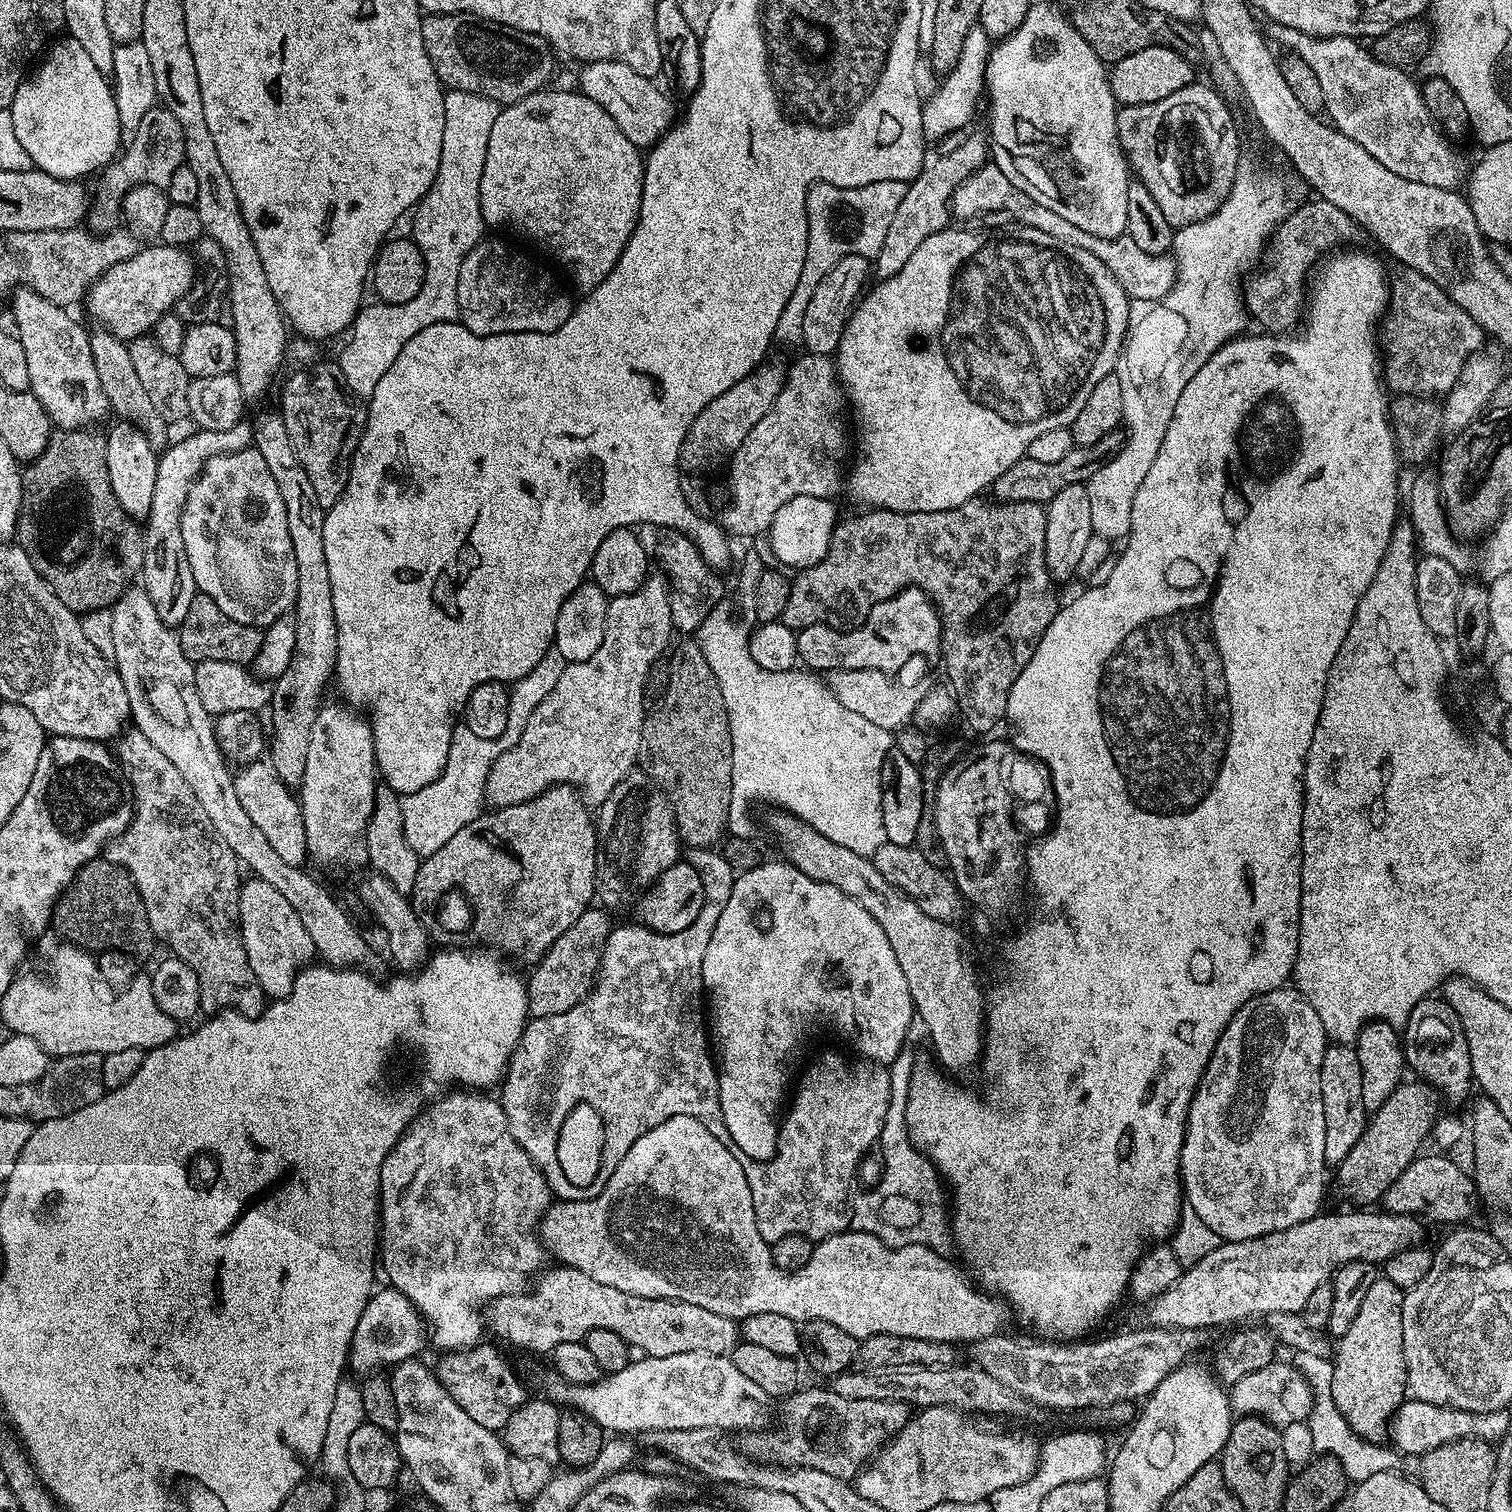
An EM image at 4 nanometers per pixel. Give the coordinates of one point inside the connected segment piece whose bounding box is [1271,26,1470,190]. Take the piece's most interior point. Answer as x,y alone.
1378,105

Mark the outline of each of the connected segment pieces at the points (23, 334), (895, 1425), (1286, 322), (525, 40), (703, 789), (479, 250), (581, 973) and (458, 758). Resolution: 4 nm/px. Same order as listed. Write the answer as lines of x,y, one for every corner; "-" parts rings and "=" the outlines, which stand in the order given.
17,287
12,300
14,325
26,350
30,390
42,402
57,429
87,428
110,416
108,398
98,380
94,354
90,354
89,329
84,329
67,308
60,308
32,288
=
801,1387
793,1396
787,1397
780,1408
780,1428
771,1430
752,1430
743,1438
743,1447
749,1453
772,1462
779,1462
790,1468
813,1468
826,1474
834,1474
834,1478
851,1481
864,1471
866,1465
876,1453
906,1426
910,1418
909,1405
902,1402
886,1402
870,1398
842,1398
842,1394
834,1394
831,1387
=
1312,198
1309,204
1304,204
1301,208
1300,205
1293,207
1292,212
1276,227
1276,231
1272,234
1272,239
1266,248
1266,255
1262,260
1264,269
1249,284
1247,281
1243,285
1244,307
1249,317
1253,321
1257,320
1264,327
1261,329
1272,334
1284,334
1295,329
1301,323
1302,313
1306,308
1306,281
1309,279
1314,265
1321,259
1320,252
1325,251
1324,253
1327,253
1339,245
1336,244
1339,240
1350,239
1352,228
1354,229
1353,220
1338,206
1330,203
1329,200
=
470,14
425,15
422,38
445,89
485,96
501,106
541,91
551,81
552,67
558,61
546,38
=
684,638
684,641
673,647
672,661
668,664
668,685
664,688
664,697
660,700
660,705
656,709
649,711
644,718
642,726
642,738
640,739
640,755
643,771
652,777
655,783
663,788
668,795
668,800
672,804
672,809
676,815
676,831
679,832
681,841
688,848
712,848
728,832
728,815
730,814
730,798
732,797
732,743
730,742
730,726
728,725
728,715
726,714
726,702
722,702
722,690
718,686
718,678
714,678
714,670
710,670
710,662
706,662
706,654
702,654
700,647
696,645
695,639
=
481,239
466,254
462,262
462,270
458,274
458,306
460,307
459,323
479,336
497,336
503,332
553,332
558,330
570,318
574,307
571,300
562,289
531,260
512,248
507,248
500,240
=
589,906
574,926
562,934
540,957
532,977
527,977
528,1010
533,1017
566,1014
578,1002
582,1002
592,992
596,977
600,975
600,963
608,935
612,933
614,921
597,906
=
457,723
450,738
450,754
443,775
432,780
430,786
407,793
400,801
407,842
421,858
442,850
462,826
482,815
486,808
484,791
488,775
504,750
490,739
478,738
465,723

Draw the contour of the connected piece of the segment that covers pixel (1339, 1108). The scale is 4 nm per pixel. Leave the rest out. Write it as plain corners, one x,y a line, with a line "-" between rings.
1333,1043
1325,1047
1322,1058
1322,1106
1326,1114
1325,1165
1339,1166
1342,1158
1354,1150
1354,1142
1362,1138
1366,1113
1362,1102
1362,1065
1352,1044

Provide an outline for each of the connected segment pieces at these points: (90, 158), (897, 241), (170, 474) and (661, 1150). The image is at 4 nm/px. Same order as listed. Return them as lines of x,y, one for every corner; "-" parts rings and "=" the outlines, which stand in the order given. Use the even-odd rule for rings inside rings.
64,38
61,44
55,44
47,49
48,57
44,61
43,59
39,61
41,64
36,76
29,75
20,83
14,94
10,111
14,118
14,131
18,134
18,142
22,142
22,147
26,150
26,154
30,154
35,167
54,178
80,180
88,178
84,176
90,175
91,172
99,173
101,169
111,164
117,153
121,151
122,129
116,105
116,93
109,77
100,72
98,66
94,66
82,42
=
983,135
963,137
964,144
949,150
945,156
940,156
936,161
929,163
908,184
906,198
898,206
894,213
894,219
890,222
890,230
886,233
886,239
882,242
882,250
874,257
874,276
877,281
890,278
910,262
910,254
930,238
930,234
938,234
949,227
950,224
950,201
954,190
970,174
974,174
983,168
990,156
990,144
=
248,422
230,426
230,430
196,430
193,433
193,436
177,444
176,441
169,443
159,453
154,478
154,499
150,501
144,538
142,586
148,591
148,597
156,603
158,618
162,618
166,627
173,630
179,629
186,613
190,611
190,602
194,602
198,595
194,570
190,570
190,558
186,558
186,546
182,546
182,510
186,506
188,492
210,458
223,452
242,450
254,440
254,428
=
672,1116
658,1126
654,1126
642,1138
638,1138
638,1142
634,1142
634,1146
630,1148
626,1158
620,1163
620,1167
614,1170
610,1182
606,1182
604,1189
594,1198
560,1200
553,1203
543,1220
540,1221
540,1239
545,1249
551,1255
553,1252
560,1259
557,1261
563,1265
586,1274
586,1278
594,1278
594,1282
602,1282
602,1286
614,1286
614,1290
622,1290
626,1294
638,1294
642,1298
690,1302
690,1306
702,1306
702,1310
714,1310
714,1314
722,1314
737,1322
744,1321
751,1315
775,1313
784,1314
797,1322
810,1320
834,1322
834,1326
838,1326
838,1330
846,1330
846,1334
850,1334
861,1342
878,1334
890,1334
902,1338
922,1338
934,1342
946,1342
953,1346
961,1346
960,1344
964,1343
967,1345
969,1342
975,1342
982,1338
990,1338
1007,1329
1004,1327
1008,1324
1010,1309
1001,1297
977,1286
973,1277
959,1263
956,1265
952,1258
939,1256
934,1249
921,1244
907,1244
901,1248
892,1248
889,1244
882,1243
873,1232
845,1230
819,1241
813,1247
812,1257
810,1262
806,1262
806,1266
795,1270
778,1267
772,1257
772,1245
766,1243
762,1234
758,1234
752,1191
748,1185
748,1172
740,1165
741,1157
723,1139
721,1139
722,1141
720,1139
721,1137
717,1133
710,1131
703,1120
697,1120
694,1116

